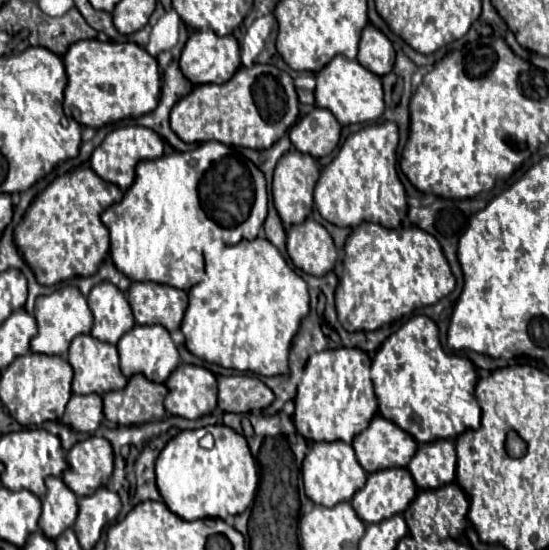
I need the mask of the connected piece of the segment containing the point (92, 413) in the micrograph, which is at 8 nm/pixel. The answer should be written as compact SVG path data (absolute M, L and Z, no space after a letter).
M74 394L61 419L72 430L88 432L88 434L92 434L102 420L104 420L102 398L98 394L88 394L88 396Z

